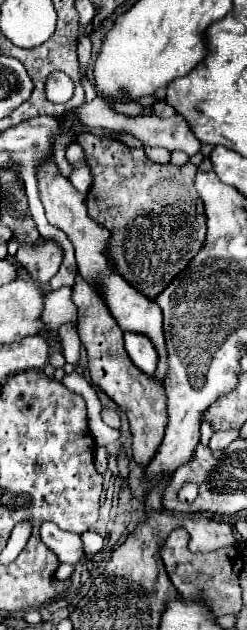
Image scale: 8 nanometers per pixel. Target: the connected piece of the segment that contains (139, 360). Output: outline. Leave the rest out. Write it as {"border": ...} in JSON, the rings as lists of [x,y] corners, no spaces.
{"border":[[[125,334],[125,350],[131,358],[131,362],[147,376],[153,376],[155,368],[157,368],[157,352],[153,348],[151,342],[147,342],[147,338],[139,336],[139,334]]]}

